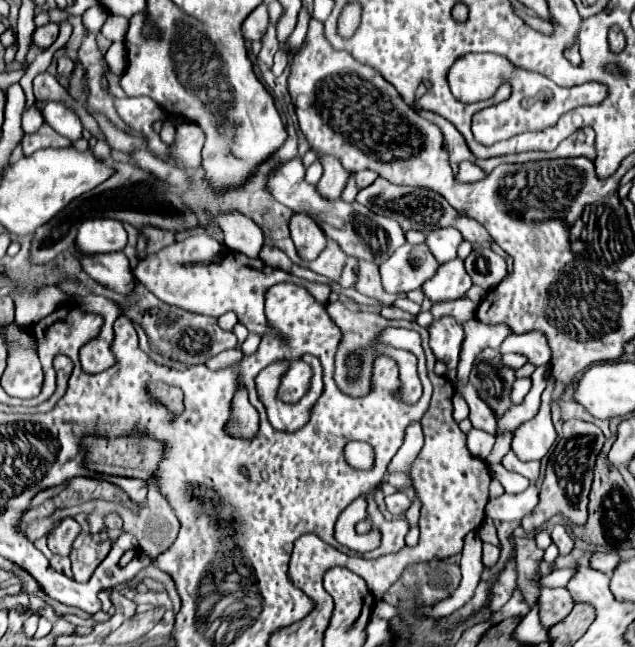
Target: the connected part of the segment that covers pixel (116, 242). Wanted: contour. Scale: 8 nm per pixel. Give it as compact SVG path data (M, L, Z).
M102 218L102 220L86 220L82 228L78 228L76 248L84 254L98 252L118 252L126 246L126 230L122 222Z

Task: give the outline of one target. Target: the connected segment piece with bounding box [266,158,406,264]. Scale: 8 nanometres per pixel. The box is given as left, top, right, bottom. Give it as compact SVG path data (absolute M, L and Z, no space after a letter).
M292 158L282 162L270 176L266 184L268 192L284 206L288 206L292 212L304 212L316 220L316 224L324 230L326 236L336 240L340 248L358 260L368 260L374 264L382 264L386 258L394 254L396 248L400 248L406 238L400 228L400 224L388 216L378 216L366 206L358 202L344 202L344 200L326 200L316 192L316 186L308 184L304 180L304 166L300 158Z

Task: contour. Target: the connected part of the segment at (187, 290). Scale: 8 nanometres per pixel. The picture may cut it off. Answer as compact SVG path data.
M228 252L226 256L222 256L220 262L198 264L198 266L192 266L192 264L176 266L176 264L170 264L168 260L162 260L158 254L148 254L132 268L132 274L138 284L146 286L154 296L164 300L166 304L215 318L232 310L238 314L238 320L250 332L256 332L260 336L268 328L264 295L270 286L280 284L280 282L294 282L306 288L320 304L326 304L328 294L330 294L328 284L308 282L304 278L298 278L284 270L268 266L260 258L248 258L246 254L240 254L240 252Z

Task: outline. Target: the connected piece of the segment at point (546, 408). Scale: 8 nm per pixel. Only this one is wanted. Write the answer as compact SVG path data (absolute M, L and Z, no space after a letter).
M542 400L540 412L536 414L536 418L524 422L524 428L522 424L516 428L512 450L524 462L542 460L550 452L554 442L556 442L556 430L550 416L550 402Z

